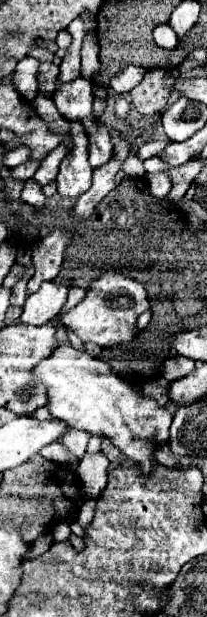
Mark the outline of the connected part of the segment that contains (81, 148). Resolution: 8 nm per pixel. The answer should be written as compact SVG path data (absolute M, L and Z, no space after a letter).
M70 123L70 137L74 149L62 159L56 177L60 197L78 197L92 185L92 167L88 163L88 133L82 123Z

